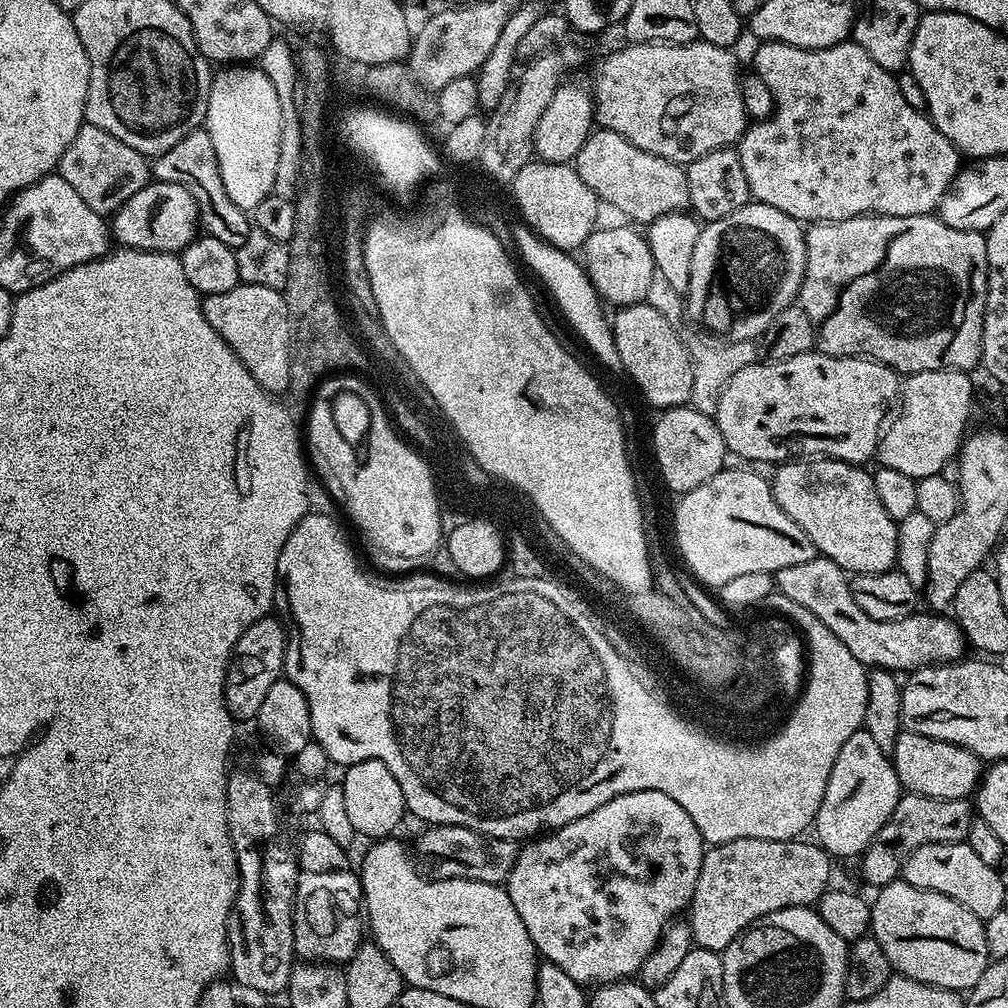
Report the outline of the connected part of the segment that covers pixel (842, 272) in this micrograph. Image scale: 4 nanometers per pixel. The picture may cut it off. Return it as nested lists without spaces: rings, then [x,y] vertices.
[[[869,214],[846,220],[816,222],[807,229],[804,238],[804,245],[806,246],[804,280],[800,283],[798,306],[802,310],[806,310],[806,316],[810,318],[812,324],[817,326],[824,324],[826,318],[830,318],[830,314],[834,314],[834,310],[840,301],[840,295],[848,284],[863,276],[870,275],[884,263],[885,258],[888,257],[888,247],[896,240],[900,240],[900,236],[898,236],[900,228],[902,228],[902,216],[874,216]]]

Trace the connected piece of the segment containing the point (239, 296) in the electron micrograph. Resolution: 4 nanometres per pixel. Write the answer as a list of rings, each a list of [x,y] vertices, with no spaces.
[[[239,283],[222,294],[204,296],[202,313],[206,322],[231,346],[232,352],[265,392],[288,392],[292,324],[288,321],[283,291]]]

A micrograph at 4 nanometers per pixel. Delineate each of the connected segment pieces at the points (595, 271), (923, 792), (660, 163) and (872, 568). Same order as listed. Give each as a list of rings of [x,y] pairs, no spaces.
[[[597,227],[584,239],[582,265],[605,305],[616,304],[617,309],[647,301],[654,273],[652,251],[643,235],[632,228]]]
[[[901,731],[896,740],[896,749],[890,756],[901,789],[918,796],[962,800],[971,797],[982,780],[982,761],[979,756],[957,744],[935,740],[917,732]]]
[[[596,130],[589,135],[587,142],[580,148],[577,154],[574,167],[582,182],[590,186],[590,190],[601,201],[613,204],[624,216],[629,216],[632,221],[640,226],[647,226],[659,216],[670,215],[675,212],[683,212],[689,207],[688,203],[688,183],[684,177],[685,169],[681,165],[675,164],[672,160],[658,158],[638,146],[634,146],[626,138],[622,138],[613,132]]]
[[[789,459],[777,467],[781,468],[770,483],[780,509],[798,522],[819,555],[833,560],[845,573],[889,571],[897,563],[897,531],[878,502],[871,475],[845,460],[812,459],[816,460]]]

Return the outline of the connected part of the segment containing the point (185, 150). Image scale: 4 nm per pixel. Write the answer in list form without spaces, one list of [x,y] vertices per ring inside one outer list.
[[[197,130],[186,134],[182,142],[170,146],[170,150],[155,157],[150,172],[157,181],[177,184],[190,190],[196,208],[200,211],[199,223],[207,235],[218,238],[218,242],[230,246],[233,250],[240,248],[242,242],[246,242],[250,231],[249,213],[230,202],[226,186],[222,186],[222,174],[218,170],[218,158],[214,154],[214,142],[210,142],[208,131]]]

